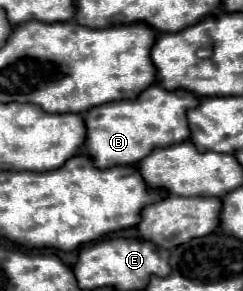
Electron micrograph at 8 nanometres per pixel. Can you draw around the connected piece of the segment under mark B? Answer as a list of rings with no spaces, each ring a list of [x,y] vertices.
[[[152,84],[134,100],[120,100],[90,108],[84,116],[88,124],[88,140],[84,140],[86,154],[92,156],[96,168],[136,164],[148,156],[154,148],[172,146],[188,140],[188,120],[186,110],[198,106],[198,98],[184,90],[164,90],[158,84]]]

